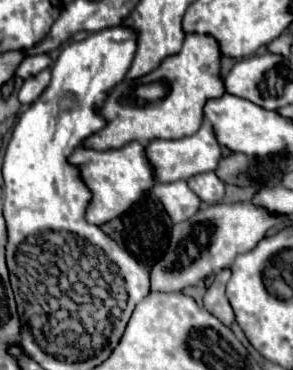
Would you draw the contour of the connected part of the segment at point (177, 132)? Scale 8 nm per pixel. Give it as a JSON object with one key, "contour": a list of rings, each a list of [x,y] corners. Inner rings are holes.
{"contour":[[[189,34],[183,42],[183,48],[167,56],[153,72],[141,76],[135,80],[137,84],[151,84],[151,82],[163,82],[167,86],[167,94],[161,100],[155,100],[151,104],[143,106],[131,106],[131,82],[119,84],[117,90],[109,92],[105,98],[103,108],[99,108],[101,114],[105,114],[105,128],[83,140],[83,148],[93,148],[97,152],[105,152],[111,148],[121,148],[133,140],[147,144],[151,140],[179,140],[185,136],[191,136],[197,132],[203,120],[203,104],[209,98],[221,96],[225,92],[223,82],[219,78],[219,46],[211,36],[199,36],[199,34]]]}

